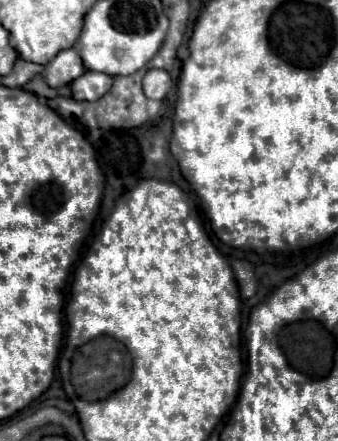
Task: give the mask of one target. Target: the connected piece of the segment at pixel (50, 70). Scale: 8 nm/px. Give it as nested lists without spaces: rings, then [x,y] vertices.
[[[67,48],[67,50],[61,50],[45,66],[45,80],[51,88],[61,88],[65,84],[71,84],[83,72],[85,72],[85,66],[83,66],[81,56],[77,54],[75,48]]]

